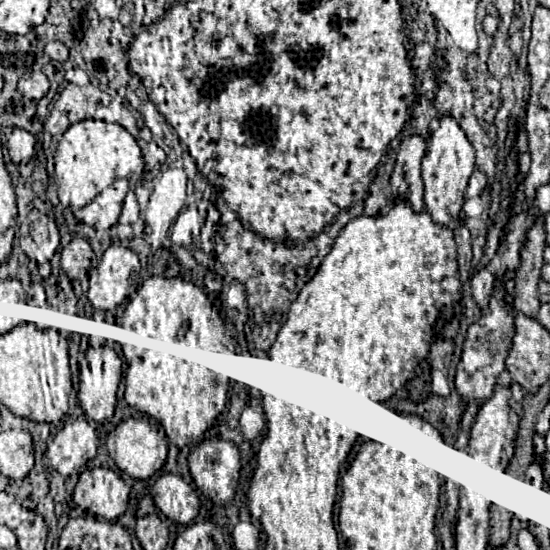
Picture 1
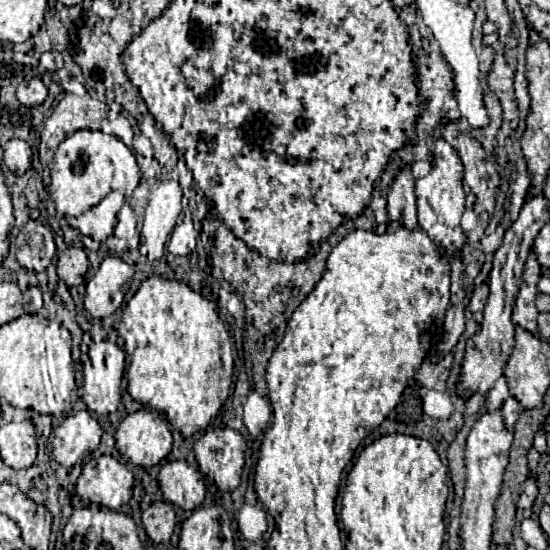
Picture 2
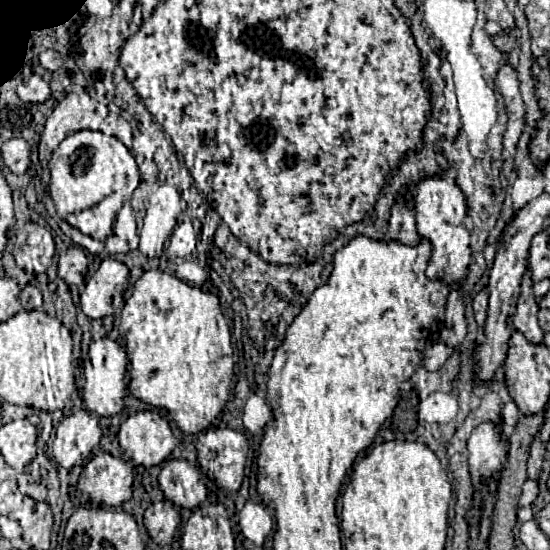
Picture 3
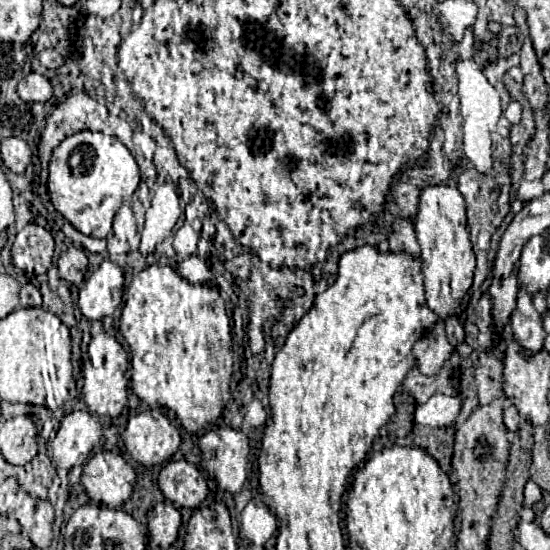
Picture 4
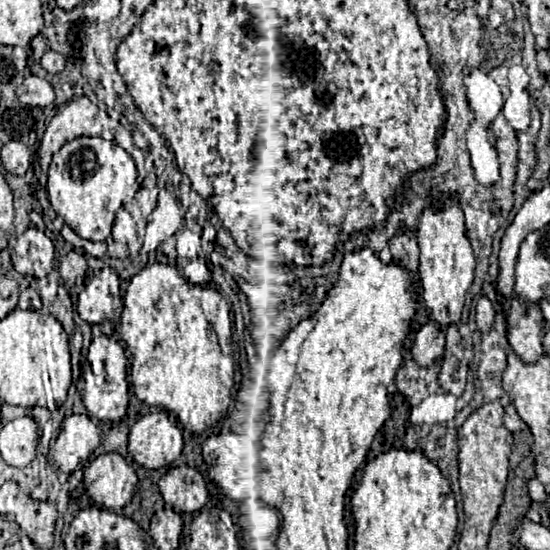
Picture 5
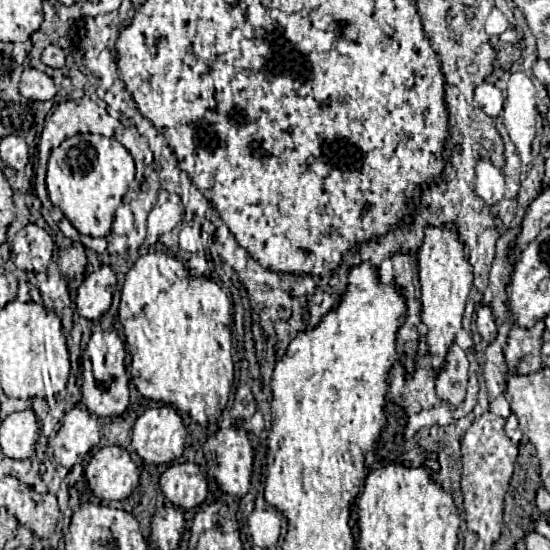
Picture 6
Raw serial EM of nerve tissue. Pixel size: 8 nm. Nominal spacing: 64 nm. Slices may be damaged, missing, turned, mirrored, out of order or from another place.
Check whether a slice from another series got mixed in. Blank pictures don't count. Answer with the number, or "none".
none

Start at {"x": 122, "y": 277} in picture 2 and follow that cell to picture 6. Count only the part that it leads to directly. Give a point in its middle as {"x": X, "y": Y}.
{"x": 95, "y": 298}

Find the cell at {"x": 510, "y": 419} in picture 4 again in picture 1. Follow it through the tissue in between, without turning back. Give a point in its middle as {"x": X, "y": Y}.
{"x": 516, "y": 392}

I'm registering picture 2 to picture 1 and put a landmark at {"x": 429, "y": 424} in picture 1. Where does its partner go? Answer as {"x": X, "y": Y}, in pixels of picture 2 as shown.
{"x": 425, "y": 436}

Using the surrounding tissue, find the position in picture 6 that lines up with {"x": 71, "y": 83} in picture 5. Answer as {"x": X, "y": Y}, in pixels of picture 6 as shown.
{"x": 71, "y": 78}

